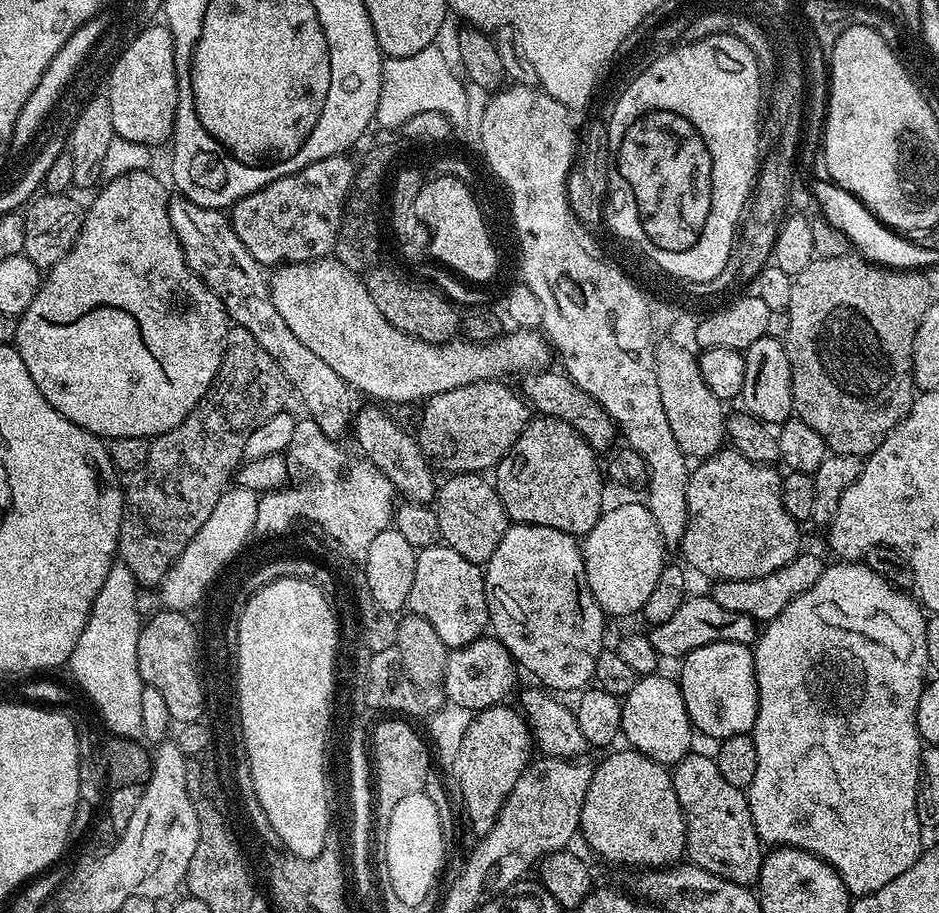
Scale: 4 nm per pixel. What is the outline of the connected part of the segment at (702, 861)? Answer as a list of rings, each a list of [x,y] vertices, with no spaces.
[[[689,754],[675,764],[671,774],[674,792],[678,794],[678,802],[684,811],[687,859],[702,870],[718,874],[735,884],[755,885],[766,852],[760,835],[756,833],[747,795],[722,778],[711,755]]]

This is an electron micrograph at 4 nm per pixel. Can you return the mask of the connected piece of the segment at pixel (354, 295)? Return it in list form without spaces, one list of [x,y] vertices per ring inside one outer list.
[[[330,258],[281,264],[273,272],[276,273],[267,281],[269,294],[294,336],[318,354],[352,390],[373,396],[373,401],[408,404],[458,386],[507,378],[511,372],[531,374],[549,367],[550,345],[536,330],[508,330],[487,343],[453,338],[446,344],[428,344],[408,336],[386,322],[357,273],[337,267]]]

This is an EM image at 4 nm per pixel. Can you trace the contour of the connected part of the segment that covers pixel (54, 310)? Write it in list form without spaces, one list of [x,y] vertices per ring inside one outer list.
[[[151,171],[122,174],[118,178],[107,181],[95,193],[96,201],[90,206],[87,205],[83,213],[81,232],[73,248],[53,268],[47,270],[40,281],[38,294],[34,294],[30,306],[26,306],[26,310],[16,321],[14,347],[22,362],[26,362],[26,370],[30,370],[30,378],[34,378],[34,386],[42,390],[42,398],[46,398],[46,402],[50,402],[50,406],[54,406],[54,410],[70,422],[108,440],[155,438],[178,426],[198,406],[215,382],[219,366],[223,362],[225,344],[229,338],[230,321],[227,310],[207,285],[188,268],[183,248],[170,224],[168,213],[170,192],[164,189],[164,184],[158,177],[152,175]]]

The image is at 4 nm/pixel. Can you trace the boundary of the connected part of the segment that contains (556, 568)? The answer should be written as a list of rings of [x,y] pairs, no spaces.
[[[513,523],[506,530],[506,534],[502,534],[502,542],[498,542],[498,550],[494,550],[494,554],[490,554],[483,573],[491,635],[495,636],[497,640],[500,640],[502,646],[506,646],[506,650],[512,655],[517,665],[519,665],[523,671],[525,668],[525,670],[536,679],[533,681],[535,681],[537,685],[543,686],[545,689],[551,690],[556,694],[564,694],[560,692],[572,691],[575,693],[577,690],[583,690],[589,687],[589,685],[593,683],[596,675],[598,654],[605,651],[606,648],[606,644],[604,644],[604,620],[606,621],[606,614],[598,606],[598,602],[594,598],[594,594],[588,585],[586,570],[584,569],[584,554],[577,537],[566,534],[562,530],[554,530],[553,528],[538,526],[537,524]]]

